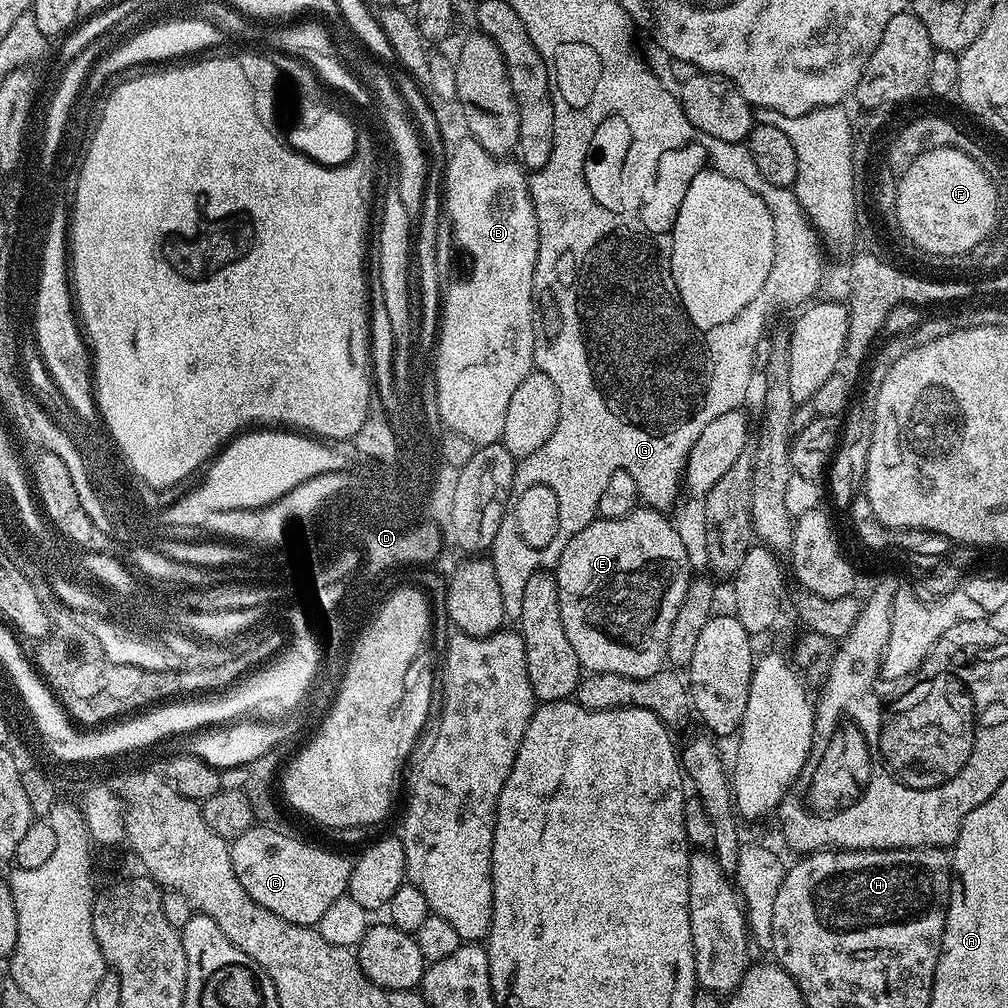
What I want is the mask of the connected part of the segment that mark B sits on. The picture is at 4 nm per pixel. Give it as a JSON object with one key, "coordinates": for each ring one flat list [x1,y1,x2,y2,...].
{"coordinates":[[464,138,464,141,456,149,451,149,450,155,447,157,447,167,443,174,442,208,446,213,447,219,450,221,450,231,455,243,459,247,461,244,468,251,469,258,472,259,472,277,465,282,464,289,461,292,445,291,442,296,442,315,439,317,438,323,438,343,434,348,434,353,436,352,434,377,436,382,437,410,439,412,438,420,445,429,446,427,449,428,449,433,466,438,475,446,494,444,501,439,503,420,506,418,510,398,513,397,514,390,517,390,523,380,534,371,532,359,534,358,536,322,534,319,532,283,534,282,534,270,536,269,536,259,538,258,540,235,538,234,536,211,532,205,532,195,528,189,528,182,529,177,519,163,513,162,508,158,492,156,486,150,482,150,482,146,477,140,471,138]]}

